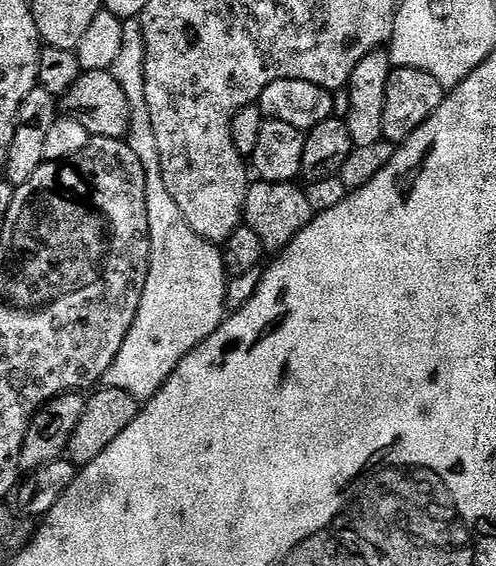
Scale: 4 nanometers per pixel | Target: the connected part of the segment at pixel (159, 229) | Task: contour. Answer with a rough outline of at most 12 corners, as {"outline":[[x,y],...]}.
{"outline":[[139,19],[109,72],[145,167],[151,262],[102,384],[152,401],[228,316],[220,246],[185,223],[146,105]]}

